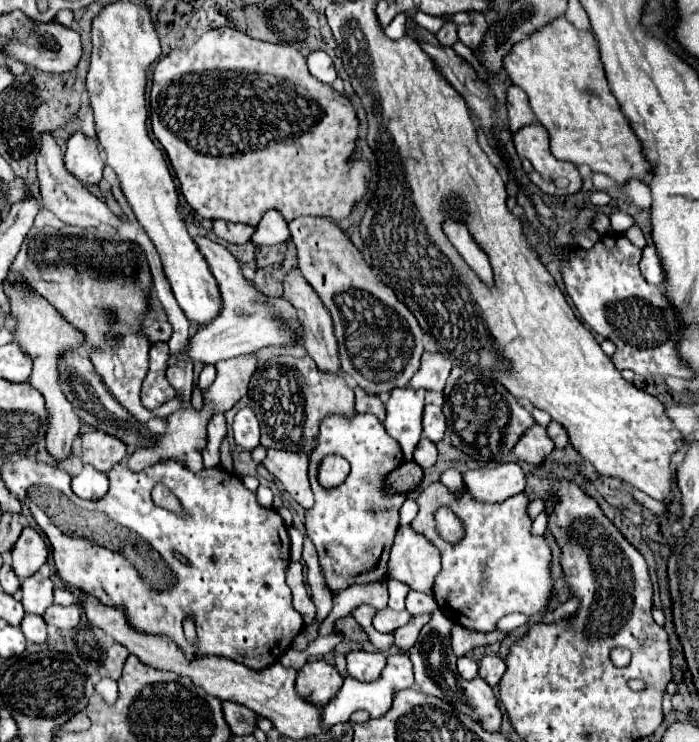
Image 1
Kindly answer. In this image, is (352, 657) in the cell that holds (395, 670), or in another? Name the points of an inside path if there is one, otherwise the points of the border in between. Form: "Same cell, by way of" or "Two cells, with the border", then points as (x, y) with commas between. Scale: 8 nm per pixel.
Two cells, with the border (349, 675), (353, 676), (353, 678), (359, 681), (375, 681), (378, 678), (378, 676), (381, 675), (382, 670), (386, 666), (387, 653)

